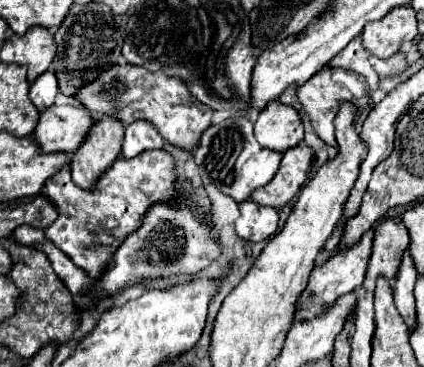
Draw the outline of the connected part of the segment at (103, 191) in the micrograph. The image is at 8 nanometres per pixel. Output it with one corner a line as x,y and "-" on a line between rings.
163,149
143,151
133,159
115,159
115,163
101,173
95,187
81,189
71,179
71,169
65,165
51,177
51,183
43,185
43,193
55,205
59,221
45,231
47,241
55,243
75,265
79,265
91,279
103,273
111,261
111,253
121,245
123,237
135,229
139,217
147,211
147,205
155,201
173,199
175,167
173,157

